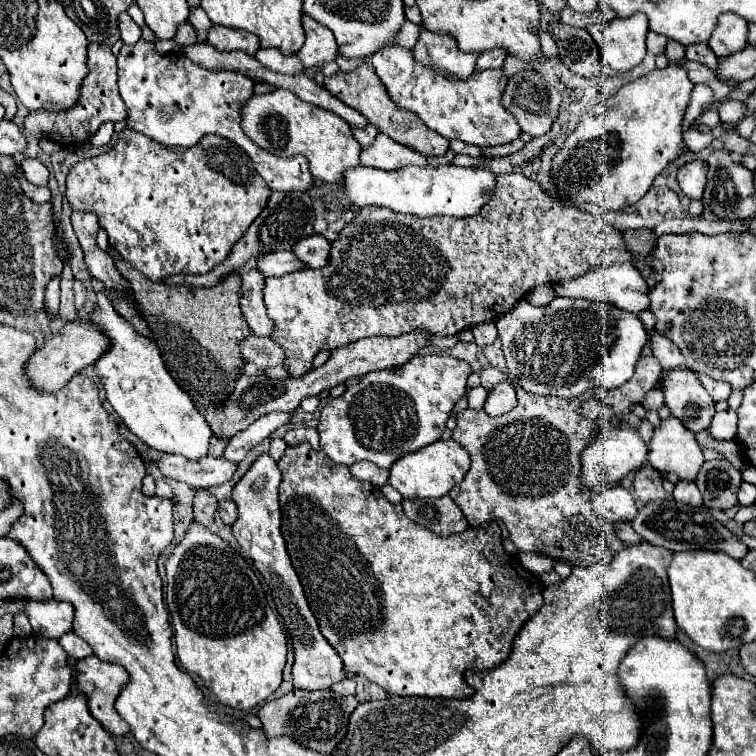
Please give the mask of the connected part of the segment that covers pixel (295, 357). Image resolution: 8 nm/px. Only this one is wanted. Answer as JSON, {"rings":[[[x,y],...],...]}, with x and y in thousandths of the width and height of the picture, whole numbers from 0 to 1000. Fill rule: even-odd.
{"rings":[[[676,229],[676,231],[660,231],[660,247],[655,250],[655,258],[649,258],[649,269],[644,269],[644,274],[639,274],[639,279],[623,290],[597,290],[597,287],[549,287],[549,284],[530,284],[522,282],[512,274],[480,274],[475,279],[475,284],[456,298],[456,303],[451,306],[448,316],[438,324],[438,348],[427,356],[409,356],[403,353],[401,358],[390,358],[382,364],[372,364],[372,366],[353,366],[351,369],[351,380],[348,380],[348,393],[351,393],[351,406],[353,406],[353,417],[364,425],[364,443],[361,448],[380,464],[380,488],[385,493],[385,499],[398,499],[401,493],[406,493],[411,488],[411,478],[422,464],[440,464],[448,459],[459,459],[462,454],[470,454],[472,448],[483,448],[488,443],[533,443],[541,438],[552,438],[560,435],[567,443],[581,443],[581,446],[594,446],[594,443],[604,443],[612,435],[626,435],[628,430],[636,430],[642,425],[655,425],[660,422],[665,414],[676,411],[681,406],[684,398],[694,396],[708,380],[721,377],[721,374],[745,374],[750,369],[761,369],[769,366],[771,361],[776,361],[779,356],[787,353],[806,353],[811,348],[837,348],[840,356],[845,356],[845,361],[853,369],[864,366],[864,358],[856,348],[848,348],[845,343],[840,343],[827,319],[824,319],[824,308],[819,303],[813,303],[811,298],[806,298],[803,292],[798,292],[795,287],[787,287],[782,282],[774,282],[763,274],[739,274],[739,269],[729,269],[729,263],[724,263],[724,253],[718,253],[713,247],[713,242],[697,237],[689,229]]]}

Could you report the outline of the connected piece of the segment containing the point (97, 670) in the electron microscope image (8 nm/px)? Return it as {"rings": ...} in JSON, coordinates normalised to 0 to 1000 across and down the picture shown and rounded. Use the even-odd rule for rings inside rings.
{"rings":[[[126,866],[112,869],[107,874],[102,874],[102,909],[104,914],[115,922],[115,933],[120,946],[134,956],[134,962],[139,967],[144,967],[149,975],[160,975],[165,970],[171,970],[168,956],[163,956],[163,951],[157,948],[157,943],[152,940],[149,930],[157,922],[157,909],[163,909],[163,903],[168,903],[168,888],[163,888],[163,882],[157,882],[155,877],[139,877],[134,872],[128,872]]]}

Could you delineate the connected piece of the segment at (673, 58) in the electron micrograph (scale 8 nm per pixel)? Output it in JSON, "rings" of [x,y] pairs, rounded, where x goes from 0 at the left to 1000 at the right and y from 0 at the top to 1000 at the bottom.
{"rings":[[[885,54],[880,62],[880,73],[882,73],[885,83],[901,83],[906,75],[906,62],[896,54]]]}

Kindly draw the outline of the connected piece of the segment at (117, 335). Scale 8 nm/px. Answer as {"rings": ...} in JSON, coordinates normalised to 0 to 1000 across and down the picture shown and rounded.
{"rings":[[[131,388],[128,406],[115,417],[115,422],[136,433],[136,438],[149,451],[149,459],[126,480],[126,493],[139,509],[142,530],[155,544],[168,567],[200,594],[242,602],[250,610],[274,604],[279,567],[250,522],[221,493],[208,456],[176,438],[176,433],[152,414],[136,388]]]}

